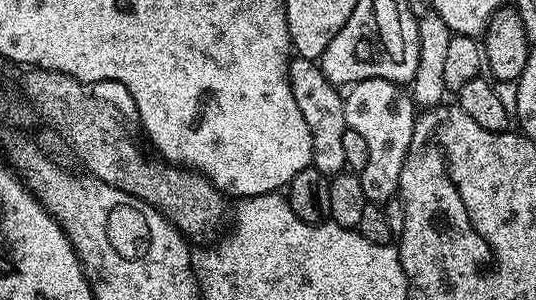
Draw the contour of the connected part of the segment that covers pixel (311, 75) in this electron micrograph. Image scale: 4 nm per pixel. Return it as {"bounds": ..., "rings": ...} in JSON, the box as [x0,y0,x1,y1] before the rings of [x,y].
{"bounds":[288,59,349,178],"rings":[[[289,59],[288,81],[290,90],[294,92],[294,102],[298,102],[298,110],[302,110],[302,118],[306,118],[306,126],[310,126],[311,167],[317,168],[329,178],[345,171],[346,150],[342,147],[342,134],[349,126],[346,122],[344,96],[341,89],[326,79],[319,63],[315,60]]]}

